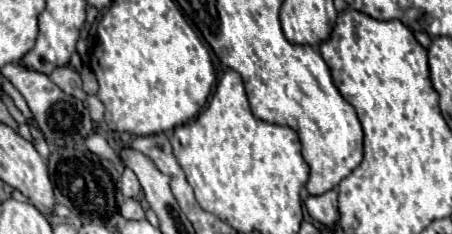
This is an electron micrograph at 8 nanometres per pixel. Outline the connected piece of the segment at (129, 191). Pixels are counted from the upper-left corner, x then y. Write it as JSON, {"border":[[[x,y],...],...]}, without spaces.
{"border":[[[126,169],[124,171],[124,175],[122,175],[122,193],[126,195],[126,197],[138,197],[140,195],[140,185],[138,185],[138,179],[136,179],[136,175],[130,171],[130,169]]]}

